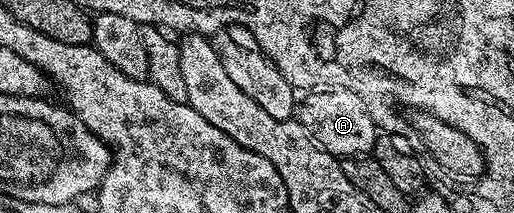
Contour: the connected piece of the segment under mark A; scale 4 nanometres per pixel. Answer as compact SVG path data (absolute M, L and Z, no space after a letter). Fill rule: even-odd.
M337 87L311 90L303 97L298 105L297 120L330 154L343 159L373 152L378 138L378 125L362 97Z

